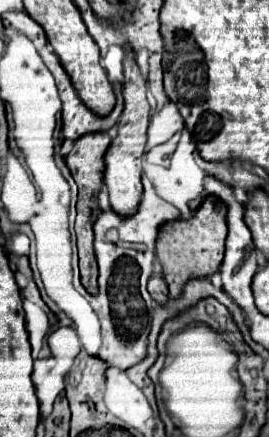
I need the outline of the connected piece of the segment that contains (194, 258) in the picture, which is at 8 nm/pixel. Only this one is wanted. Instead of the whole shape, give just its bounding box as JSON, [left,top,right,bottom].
[155,195,227,297]

